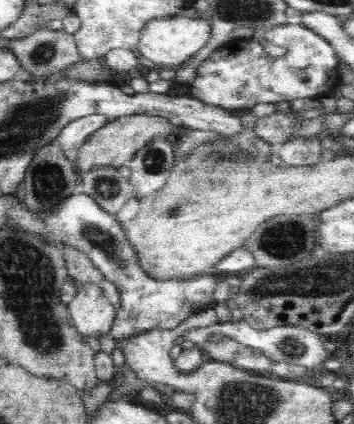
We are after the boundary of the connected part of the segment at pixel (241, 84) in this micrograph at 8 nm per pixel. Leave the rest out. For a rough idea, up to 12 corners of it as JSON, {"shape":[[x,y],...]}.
{"shape":[[298,21],[231,39],[189,96],[240,114],[318,100],[338,54]]}

